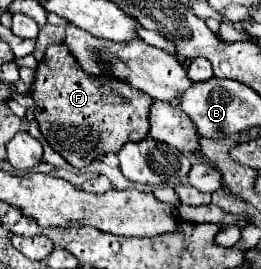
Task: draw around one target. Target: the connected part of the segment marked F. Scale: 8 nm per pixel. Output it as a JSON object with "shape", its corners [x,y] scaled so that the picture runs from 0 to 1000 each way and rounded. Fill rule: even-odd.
{"shape":[[[245,164],[184,171],[169,223],[138,260],[123,364],[138,379],[138,446],[153,461],[161,506],[284,625],[322,625],[383,572],[444,565],[475,528],[521,528],[567,498],[567,379],[582,379],[582,364],[536,335],[521,342],[475,305],[444,305],[437,290],[337,290],[337,275],[291,245],[291,223],[261,201]]]}

